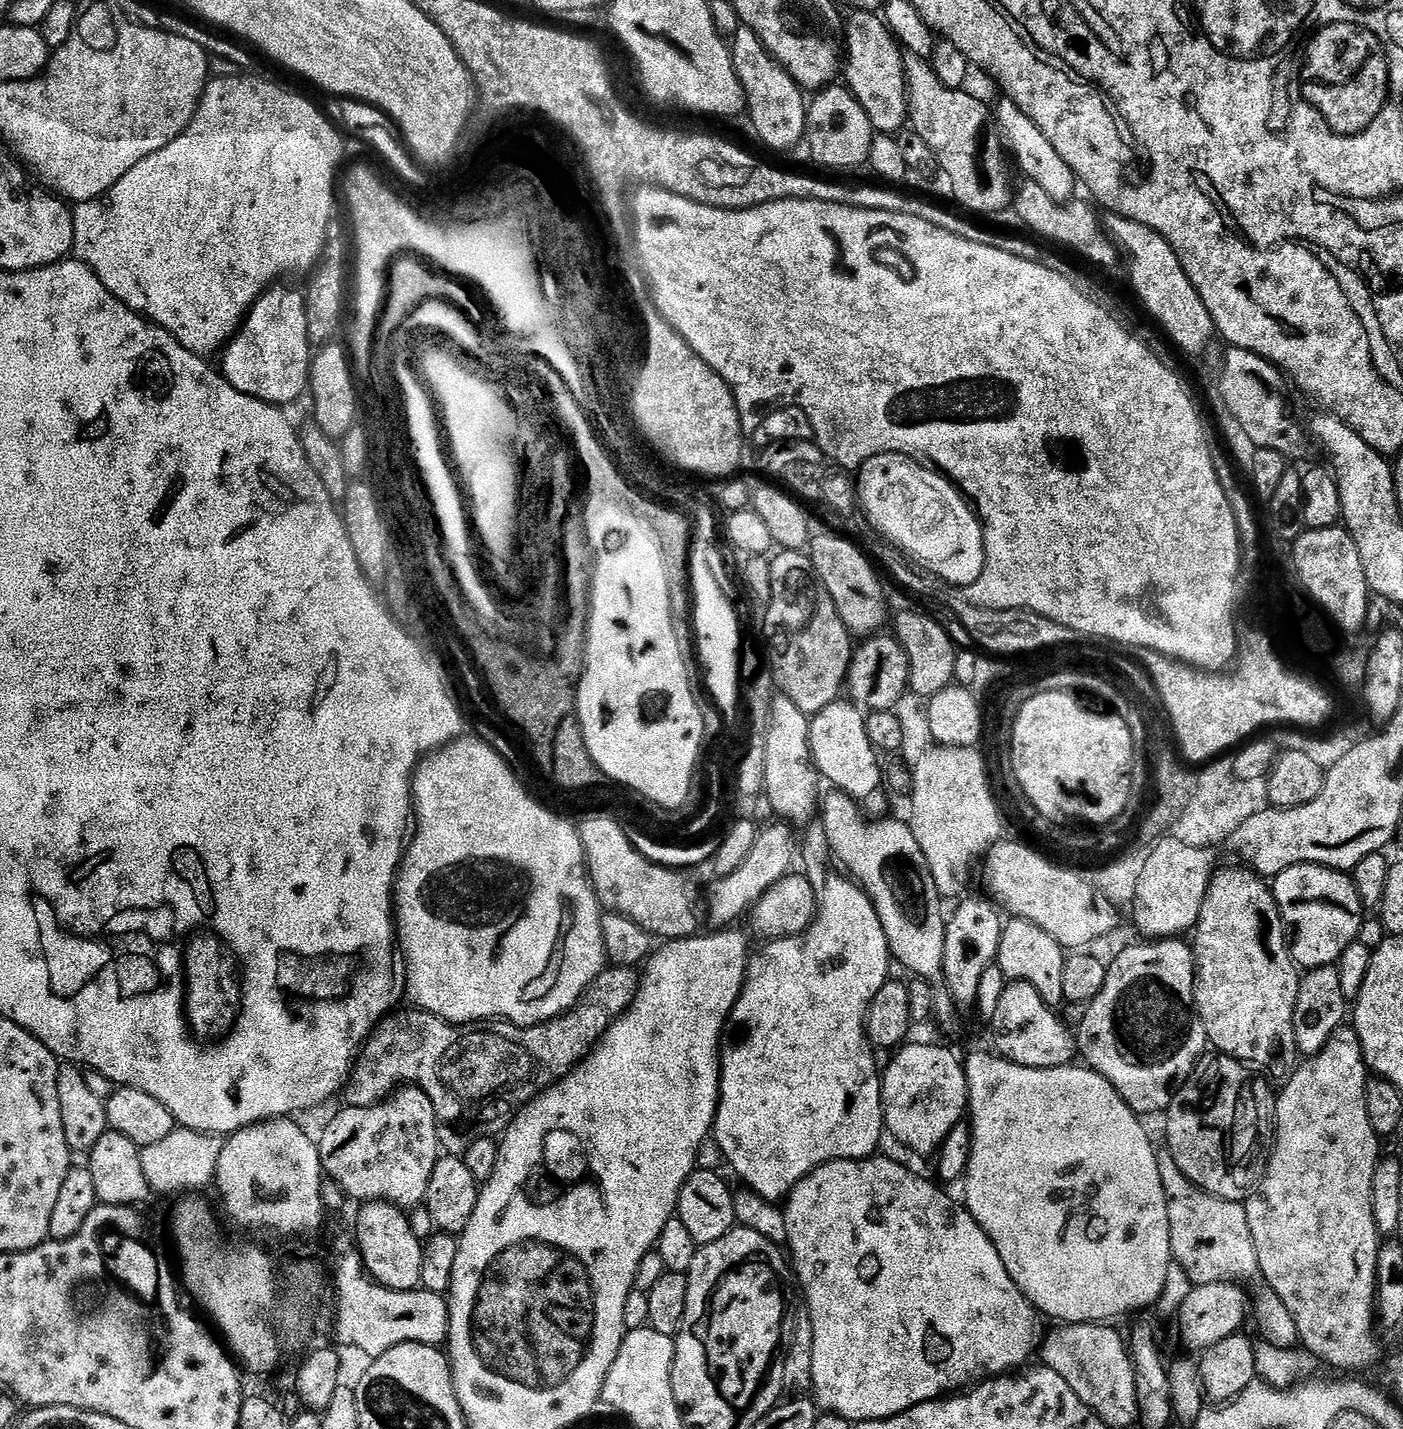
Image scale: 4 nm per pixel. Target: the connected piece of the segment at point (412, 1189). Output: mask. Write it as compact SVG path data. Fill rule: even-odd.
M404 1086L382 1104L369 1108L345 1107L318 1136L320 1165L327 1179L341 1188L349 1201L371 1202L386 1200L405 1210L423 1205L424 1195L430 1186L430 1174L442 1155L440 1129L436 1122L436 1111L421 1088Z

